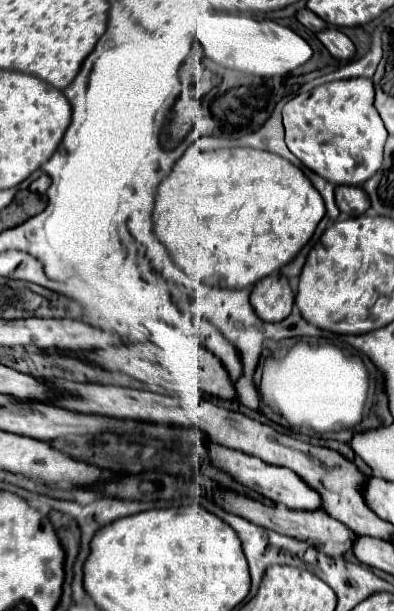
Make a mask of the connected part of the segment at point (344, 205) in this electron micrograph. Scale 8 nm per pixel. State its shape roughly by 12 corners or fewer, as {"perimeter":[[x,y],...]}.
{"perimeter":[[335,187],[335,203],[349,217],[371,205],[361,187]]}

